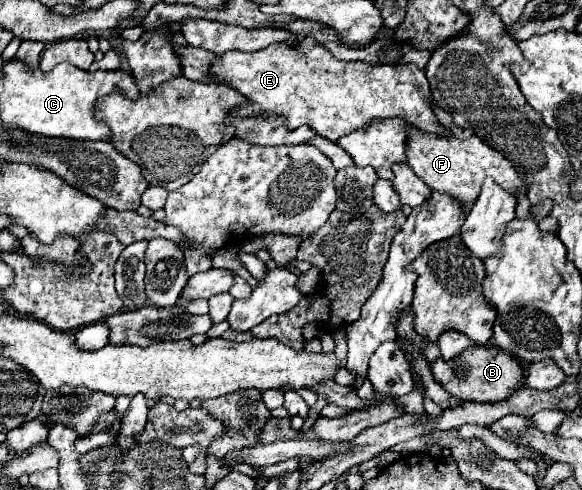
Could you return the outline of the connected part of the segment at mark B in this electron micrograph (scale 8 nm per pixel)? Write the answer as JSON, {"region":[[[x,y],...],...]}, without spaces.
{"region":[[[475,345],[475,349],[467,349],[467,353],[461,353],[459,357],[453,357],[451,361],[437,359],[431,363],[431,371],[435,379],[455,397],[461,401],[475,401],[475,403],[495,403],[501,399],[507,399],[511,391],[523,383],[525,369],[517,361],[517,357],[511,357],[511,353],[501,351],[495,345]]]}

